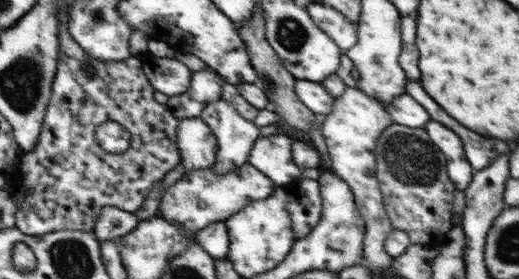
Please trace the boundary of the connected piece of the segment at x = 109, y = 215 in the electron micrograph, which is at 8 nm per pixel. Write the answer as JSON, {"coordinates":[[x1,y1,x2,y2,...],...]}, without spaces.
{"coordinates":[[105,206,101,210,100,218,96,222,94,234,100,244,103,240,121,237,129,234,140,224,140,219,116,207]]}

